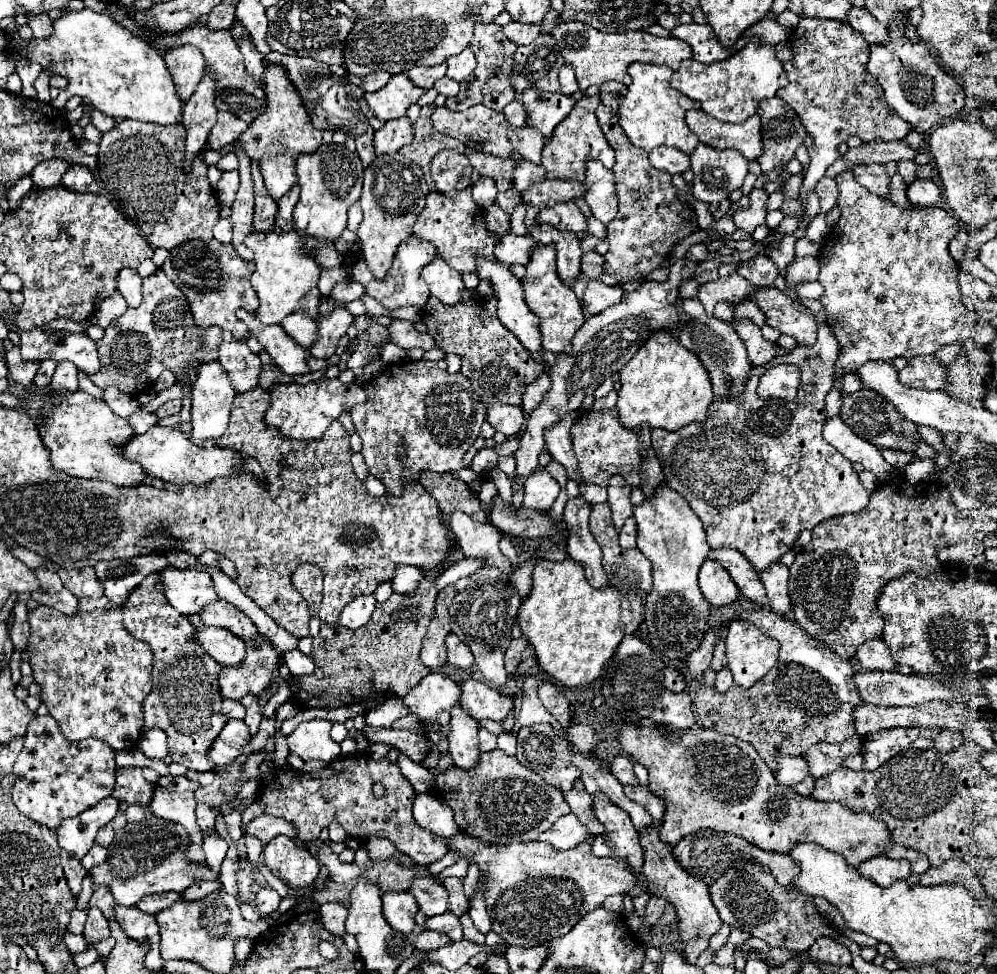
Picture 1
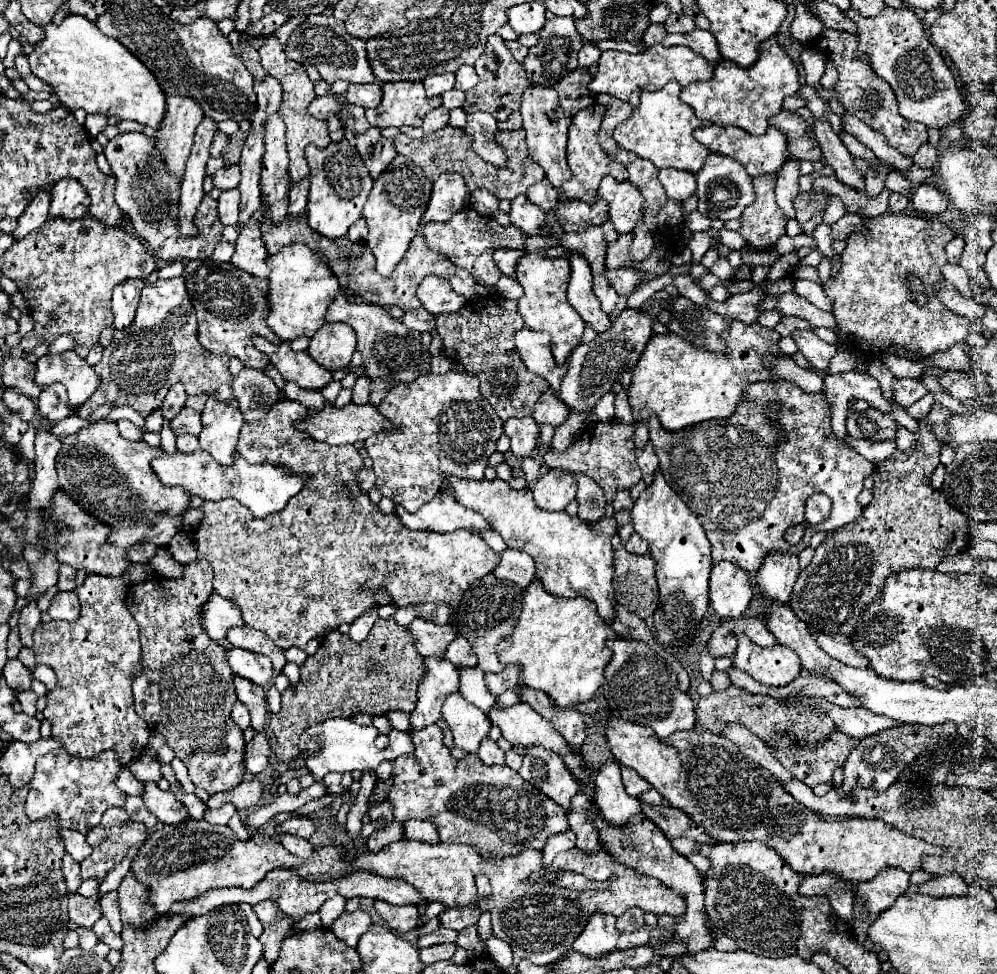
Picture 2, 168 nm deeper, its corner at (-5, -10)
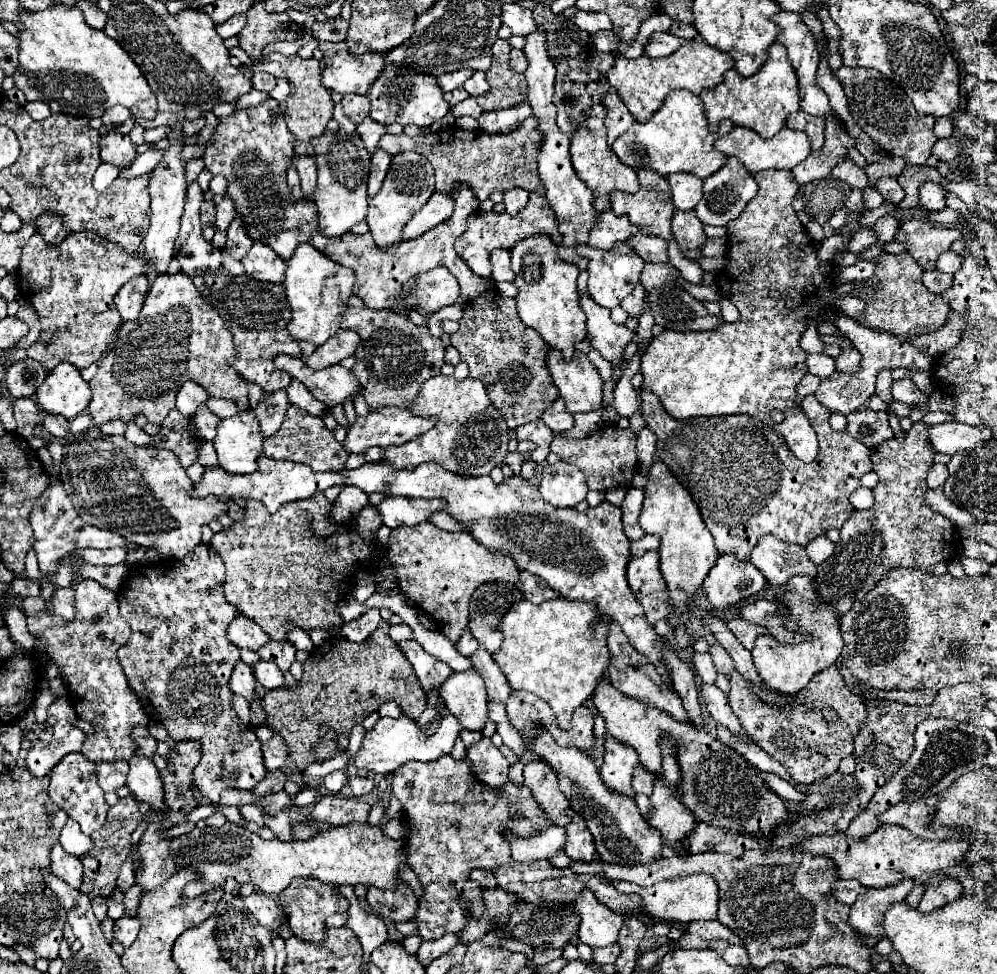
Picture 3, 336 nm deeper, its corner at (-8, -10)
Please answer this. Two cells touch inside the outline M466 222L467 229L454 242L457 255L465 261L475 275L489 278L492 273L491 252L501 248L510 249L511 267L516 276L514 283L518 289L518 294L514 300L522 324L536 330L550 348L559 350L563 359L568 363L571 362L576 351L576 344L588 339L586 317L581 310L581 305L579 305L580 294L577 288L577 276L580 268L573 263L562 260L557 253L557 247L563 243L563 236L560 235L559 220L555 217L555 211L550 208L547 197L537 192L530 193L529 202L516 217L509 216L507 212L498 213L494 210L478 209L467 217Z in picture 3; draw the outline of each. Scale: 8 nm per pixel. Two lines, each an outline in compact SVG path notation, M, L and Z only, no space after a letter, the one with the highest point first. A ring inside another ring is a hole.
M537 192L530 193L529 202L516 217L509 216L507 212L498 213L494 212L494 210L483 211L478 209L467 217L466 222L467 229L465 229L462 236L455 240L454 249L472 272L483 278L491 277L490 254L496 249L511 249L520 240L535 235L551 237L552 243L555 243L557 247L563 243L563 236L559 232L559 220L555 217L555 211L550 208L547 197Z
M546 235L528 236L525 240L520 240L511 252L511 267L515 273L515 286L518 294L515 297L517 312L523 325L532 330L536 330L543 341L550 348L557 349L563 355L566 362L571 362L576 351L576 344L588 339L586 327L586 317L579 305L580 294L578 292L577 276L580 268L573 263L562 260L557 253L557 246L552 243L551 237Z

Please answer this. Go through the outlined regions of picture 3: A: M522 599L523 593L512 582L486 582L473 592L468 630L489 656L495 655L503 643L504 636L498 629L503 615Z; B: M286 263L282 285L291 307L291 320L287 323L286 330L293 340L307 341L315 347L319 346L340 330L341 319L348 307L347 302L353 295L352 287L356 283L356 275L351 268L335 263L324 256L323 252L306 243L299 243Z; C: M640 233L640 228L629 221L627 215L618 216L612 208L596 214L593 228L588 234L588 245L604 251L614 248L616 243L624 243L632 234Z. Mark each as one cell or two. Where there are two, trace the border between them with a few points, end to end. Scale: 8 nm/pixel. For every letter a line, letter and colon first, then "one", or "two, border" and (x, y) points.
A: one
B: one
C: one

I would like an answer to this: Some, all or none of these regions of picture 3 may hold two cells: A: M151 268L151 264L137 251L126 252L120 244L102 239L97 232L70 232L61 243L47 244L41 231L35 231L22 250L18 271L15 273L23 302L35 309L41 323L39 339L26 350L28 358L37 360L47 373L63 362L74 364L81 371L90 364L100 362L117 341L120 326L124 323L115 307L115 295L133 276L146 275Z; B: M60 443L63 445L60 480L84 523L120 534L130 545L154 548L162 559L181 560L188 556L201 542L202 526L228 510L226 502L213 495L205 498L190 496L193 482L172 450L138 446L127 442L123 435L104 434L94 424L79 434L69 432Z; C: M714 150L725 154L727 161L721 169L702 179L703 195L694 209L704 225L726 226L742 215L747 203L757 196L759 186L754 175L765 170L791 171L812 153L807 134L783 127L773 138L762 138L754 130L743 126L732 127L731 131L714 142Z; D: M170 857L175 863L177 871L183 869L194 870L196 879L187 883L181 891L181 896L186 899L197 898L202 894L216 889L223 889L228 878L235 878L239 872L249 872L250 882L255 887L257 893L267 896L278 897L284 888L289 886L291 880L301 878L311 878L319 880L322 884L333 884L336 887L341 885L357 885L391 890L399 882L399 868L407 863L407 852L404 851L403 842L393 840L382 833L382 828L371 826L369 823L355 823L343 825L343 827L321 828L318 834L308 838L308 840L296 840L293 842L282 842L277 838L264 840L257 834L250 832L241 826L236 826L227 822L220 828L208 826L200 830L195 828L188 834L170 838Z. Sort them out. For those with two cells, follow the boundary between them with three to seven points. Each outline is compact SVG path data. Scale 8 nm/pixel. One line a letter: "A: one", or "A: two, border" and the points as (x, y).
A: one
B: one
C: two, border (728, 157), (733, 155), (753, 175)
D: one

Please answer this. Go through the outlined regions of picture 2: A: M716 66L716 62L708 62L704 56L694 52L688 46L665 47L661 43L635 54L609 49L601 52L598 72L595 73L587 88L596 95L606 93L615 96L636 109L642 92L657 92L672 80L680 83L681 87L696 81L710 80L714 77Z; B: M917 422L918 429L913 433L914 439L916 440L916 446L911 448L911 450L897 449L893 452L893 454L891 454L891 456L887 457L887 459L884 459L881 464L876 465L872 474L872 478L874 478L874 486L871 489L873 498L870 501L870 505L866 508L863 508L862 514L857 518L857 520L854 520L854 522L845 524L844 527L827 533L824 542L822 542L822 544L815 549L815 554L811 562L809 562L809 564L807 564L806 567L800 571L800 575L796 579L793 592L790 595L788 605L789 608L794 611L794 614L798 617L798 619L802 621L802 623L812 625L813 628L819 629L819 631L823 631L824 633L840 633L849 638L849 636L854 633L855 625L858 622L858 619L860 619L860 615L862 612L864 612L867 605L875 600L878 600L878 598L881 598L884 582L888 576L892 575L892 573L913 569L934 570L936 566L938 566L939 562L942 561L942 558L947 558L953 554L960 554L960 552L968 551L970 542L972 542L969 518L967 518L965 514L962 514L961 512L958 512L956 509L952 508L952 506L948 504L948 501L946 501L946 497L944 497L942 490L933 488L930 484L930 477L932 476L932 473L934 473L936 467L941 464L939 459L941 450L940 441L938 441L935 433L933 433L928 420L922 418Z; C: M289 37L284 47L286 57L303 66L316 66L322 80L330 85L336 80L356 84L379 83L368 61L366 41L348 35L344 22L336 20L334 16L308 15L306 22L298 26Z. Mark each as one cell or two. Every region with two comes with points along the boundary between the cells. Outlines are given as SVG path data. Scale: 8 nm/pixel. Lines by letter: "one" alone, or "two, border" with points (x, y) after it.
A: one
B: one
C: one

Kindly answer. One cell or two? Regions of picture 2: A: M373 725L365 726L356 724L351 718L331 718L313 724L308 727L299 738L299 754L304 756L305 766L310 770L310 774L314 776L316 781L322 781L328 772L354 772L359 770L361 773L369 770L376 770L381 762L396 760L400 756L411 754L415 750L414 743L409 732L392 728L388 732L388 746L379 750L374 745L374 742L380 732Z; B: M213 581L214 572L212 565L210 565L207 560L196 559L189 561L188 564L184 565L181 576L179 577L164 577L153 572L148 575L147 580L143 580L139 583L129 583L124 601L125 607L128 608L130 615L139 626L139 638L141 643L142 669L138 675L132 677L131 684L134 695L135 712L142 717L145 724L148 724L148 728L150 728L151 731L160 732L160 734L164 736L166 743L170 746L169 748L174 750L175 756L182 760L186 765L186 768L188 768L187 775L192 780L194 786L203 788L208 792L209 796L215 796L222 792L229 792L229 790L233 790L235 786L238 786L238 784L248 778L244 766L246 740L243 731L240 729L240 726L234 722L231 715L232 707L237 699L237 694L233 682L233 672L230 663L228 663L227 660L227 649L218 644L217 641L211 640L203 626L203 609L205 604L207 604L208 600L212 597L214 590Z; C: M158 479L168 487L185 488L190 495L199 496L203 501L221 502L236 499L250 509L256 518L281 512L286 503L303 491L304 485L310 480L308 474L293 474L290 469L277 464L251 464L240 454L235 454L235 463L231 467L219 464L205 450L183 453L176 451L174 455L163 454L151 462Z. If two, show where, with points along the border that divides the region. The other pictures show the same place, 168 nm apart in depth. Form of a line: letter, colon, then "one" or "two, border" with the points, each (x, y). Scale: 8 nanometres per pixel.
A: one
B: one
C: one

